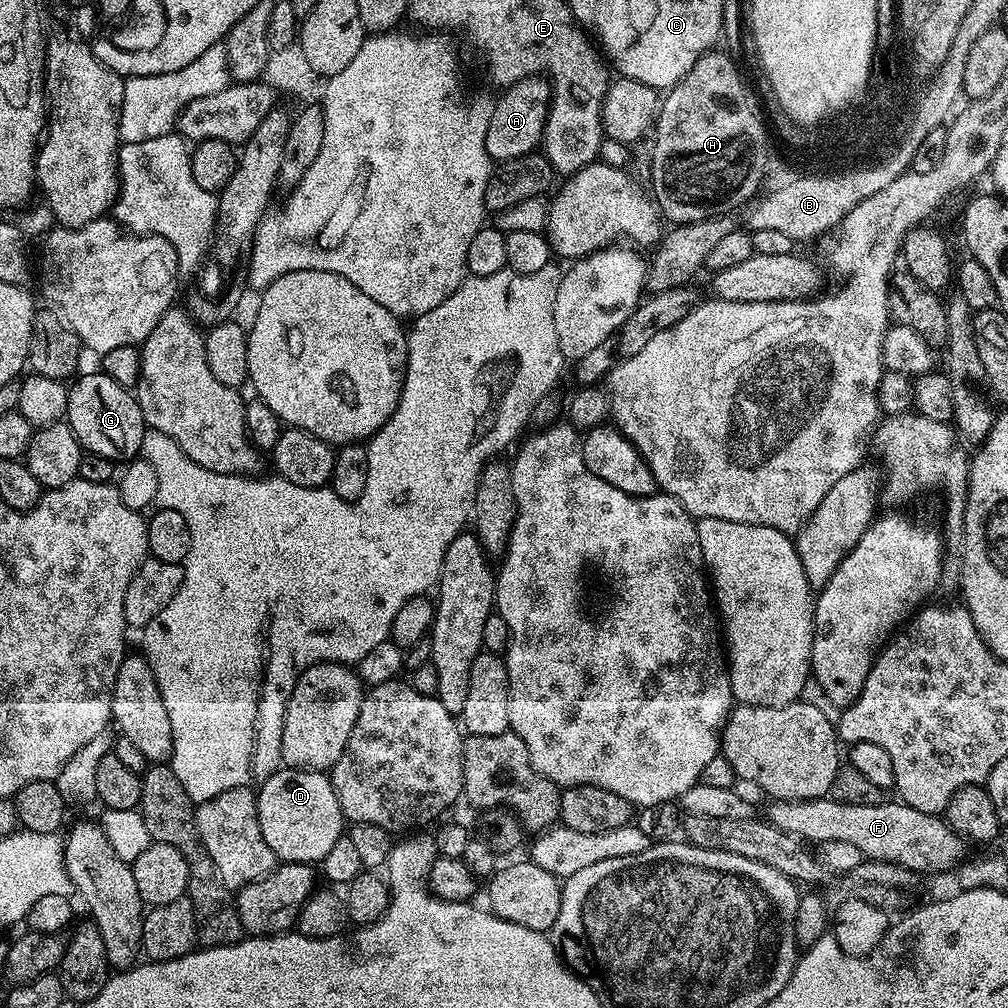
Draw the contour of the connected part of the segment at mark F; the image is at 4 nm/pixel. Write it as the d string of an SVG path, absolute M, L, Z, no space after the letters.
M831 798L772 800L766 819L778 830L804 842L851 842L869 860L885 860L906 866L917 874L922 871L951 873L965 859L965 841L948 825L947 820L931 811L908 804L885 802L874 806L854 806Z

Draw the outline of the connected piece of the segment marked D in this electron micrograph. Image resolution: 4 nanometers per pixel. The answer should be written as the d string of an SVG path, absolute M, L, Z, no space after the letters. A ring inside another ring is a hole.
M281 767L273 772L270 778L266 778L263 784L259 785L256 792L256 805L258 806L258 826L262 830L262 838L266 838L266 846L270 846L270 850L274 850L276 859L280 862L307 864L309 866L315 865L315 860L316 863L322 862L326 858L326 854L330 854L330 849L334 846L334 842L338 842L338 838L345 835L346 832L346 821L342 810L338 806L338 798L334 794L334 786L331 779L324 772L308 772L305 768Z

